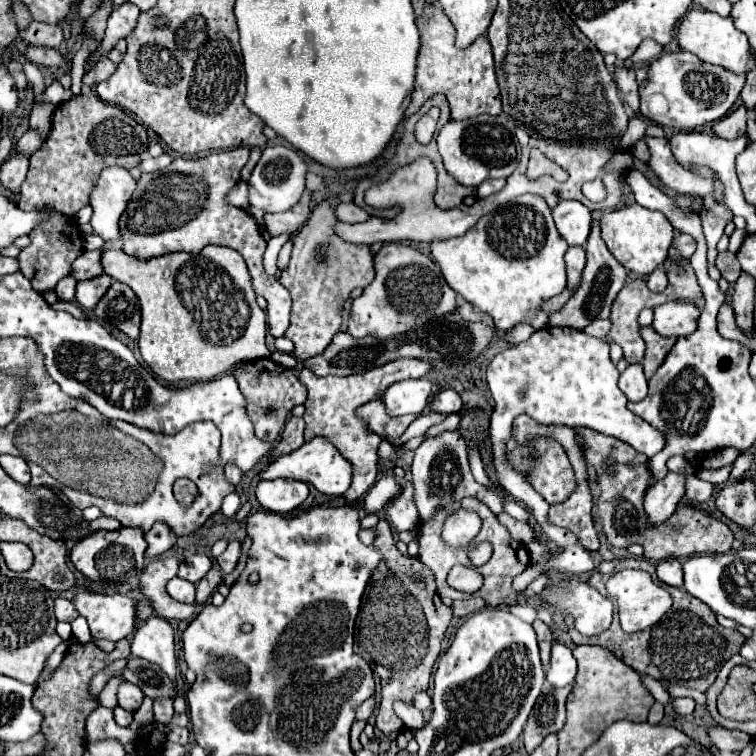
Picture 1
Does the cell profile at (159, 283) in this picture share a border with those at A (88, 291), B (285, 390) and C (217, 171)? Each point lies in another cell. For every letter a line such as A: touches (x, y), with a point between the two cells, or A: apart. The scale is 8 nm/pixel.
A: touches (108, 275)
B: touches (258, 358)
C: touches (196, 254)

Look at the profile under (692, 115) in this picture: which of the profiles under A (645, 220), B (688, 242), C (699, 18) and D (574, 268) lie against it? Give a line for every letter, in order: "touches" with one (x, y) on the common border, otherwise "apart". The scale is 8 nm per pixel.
A: apart
B: apart
C: touches (711, 63)
D: apart

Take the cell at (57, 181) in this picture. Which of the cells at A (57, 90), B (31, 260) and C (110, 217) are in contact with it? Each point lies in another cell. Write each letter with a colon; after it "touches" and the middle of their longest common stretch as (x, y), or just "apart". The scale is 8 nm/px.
A: touches (64, 102)
B: touches (59, 212)
C: touches (101, 173)

